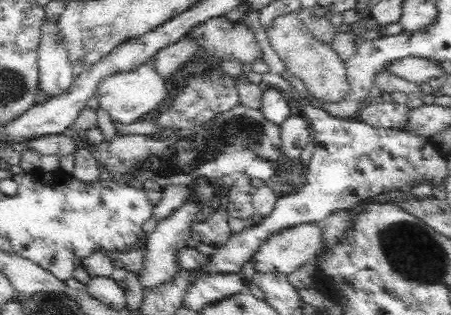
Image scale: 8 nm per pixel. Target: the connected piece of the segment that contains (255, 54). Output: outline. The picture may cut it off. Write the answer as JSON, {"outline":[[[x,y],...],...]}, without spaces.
{"outline":[[[215,17],[201,26],[196,26],[190,34],[199,38],[199,43],[210,50],[217,50],[222,58],[229,60],[231,57],[241,63],[249,63],[259,58],[259,49],[252,41],[252,34],[241,25],[229,25],[223,17]]]}

